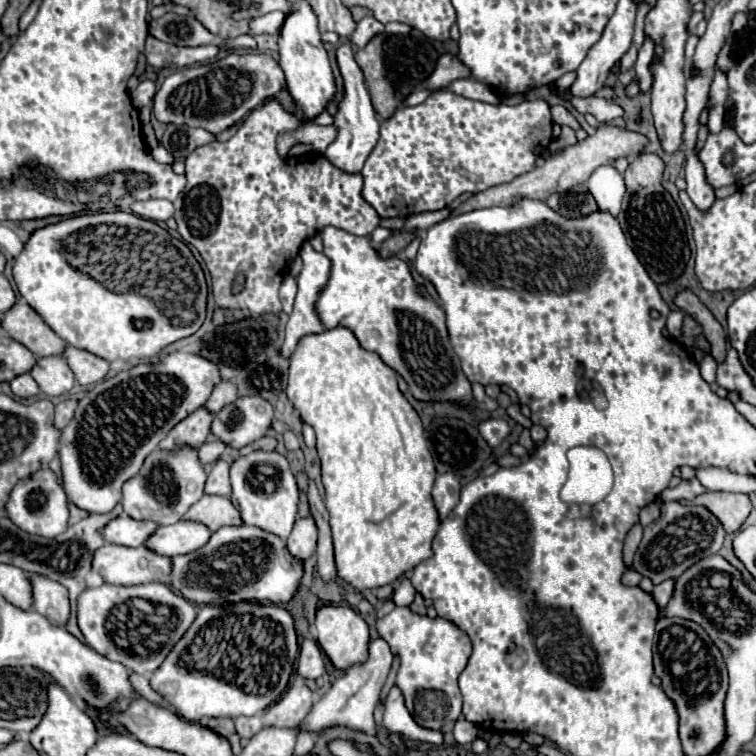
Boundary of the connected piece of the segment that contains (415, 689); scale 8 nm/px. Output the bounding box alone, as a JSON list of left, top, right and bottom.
[378,607,472,733]

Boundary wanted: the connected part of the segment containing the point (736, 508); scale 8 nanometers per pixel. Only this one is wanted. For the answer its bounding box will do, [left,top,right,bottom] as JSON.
[690,491,752,533]

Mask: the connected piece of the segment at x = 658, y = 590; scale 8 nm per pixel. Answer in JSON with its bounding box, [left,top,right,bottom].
[652,579,676,607]

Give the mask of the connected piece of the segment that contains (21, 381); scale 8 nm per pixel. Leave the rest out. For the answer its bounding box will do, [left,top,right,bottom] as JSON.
[10,373,38,399]

